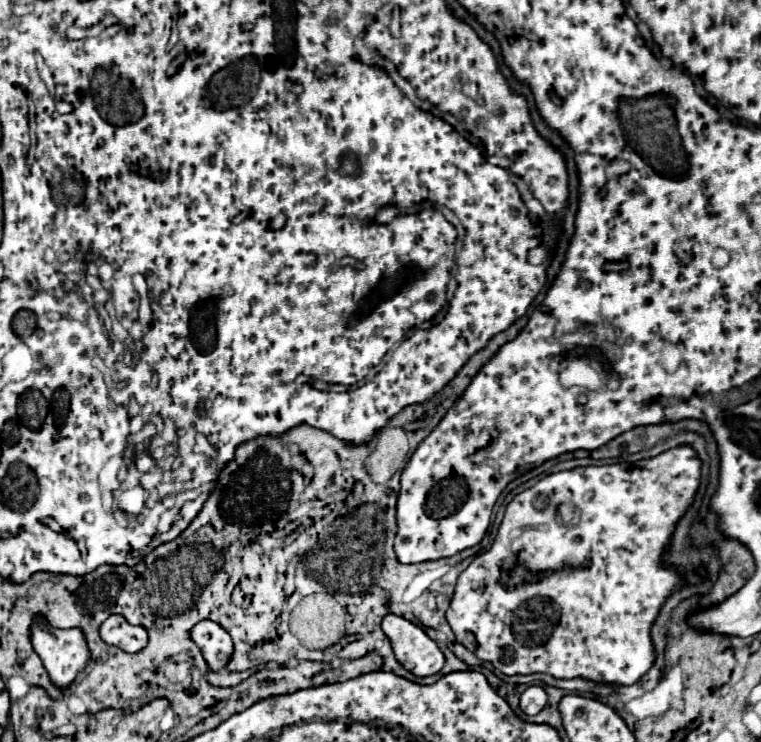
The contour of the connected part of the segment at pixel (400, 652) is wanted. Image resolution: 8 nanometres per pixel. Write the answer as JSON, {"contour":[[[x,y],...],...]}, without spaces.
{"contour":[[[386,615],[382,621],[382,631],[388,635],[396,659],[416,677],[434,675],[444,667],[444,653],[422,627],[398,615]]]}

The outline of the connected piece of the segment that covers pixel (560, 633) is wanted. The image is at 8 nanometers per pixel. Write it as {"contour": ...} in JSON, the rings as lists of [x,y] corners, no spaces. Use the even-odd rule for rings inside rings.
{"contour":[[[682,445],[670,451],[660,453],[658,457],[652,459],[644,459],[638,463],[618,463],[618,465],[602,465],[602,467],[578,467],[578,469],[570,469],[570,471],[560,471],[554,475],[548,475],[544,479],[540,479],[534,487],[522,491],[520,495],[516,495],[510,505],[506,507],[504,519],[500,523],[496,541],[492,545],[492,549],[488,553],[478,555],[468,569],[458,577],[456,581],[456,591],[452,597],[452,603],[446,611],[446,621],[452,627],[456,639],[460,643],[464,643],[464,647],[468,647],[478,659],[488,661],[494,665],[494,669],[498,669],[504,675],[532,675],[532,673],[548,673],[556,679],[574,679],[574,677],[584,677],[596,683],[620,683],[620,685],[632,685],[636,683],[654,663],[656,653],[650,641],[650,627],[664,603],[664,599],[682,585],[682,577],[676,569],[668,569],[660,565],[660,553],[664,551],[668,537],[672,535],[678,519],[682,517],[682,513],[690,507],[692,497],[698,489],[698,481],[700,481],[700,461],[696,457],[696,453]],[[580,527],[588,527],[588,535],[592,535],[592,555],[588,555],[588,563],[580,563]],[[516,555],[520,565],[526,565],[528,571],[548,571],[542,579],[538,581],[520,581],[518,585],[508,585],[502,583],[502,575],[504,575],[504,561]]]}

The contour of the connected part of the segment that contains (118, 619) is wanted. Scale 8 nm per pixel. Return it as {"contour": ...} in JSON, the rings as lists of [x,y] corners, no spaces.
{"contour":[[[110,615],[102,623],[100,633],[108,645],[120,647],[122,651],[128,651],[128,653],[136,653],[136,651],[144,649],[148,643],[146,629],[130,625],[122,615]]]}

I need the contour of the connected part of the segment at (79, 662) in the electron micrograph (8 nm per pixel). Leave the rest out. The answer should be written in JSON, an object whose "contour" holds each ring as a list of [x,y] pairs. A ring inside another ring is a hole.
{"contour":[[[32,623],[30,640],[50,679],[58,687],[74,683],[88,667],[90,653],[80,629],[62,631],[54,627],[38,627]]]}

